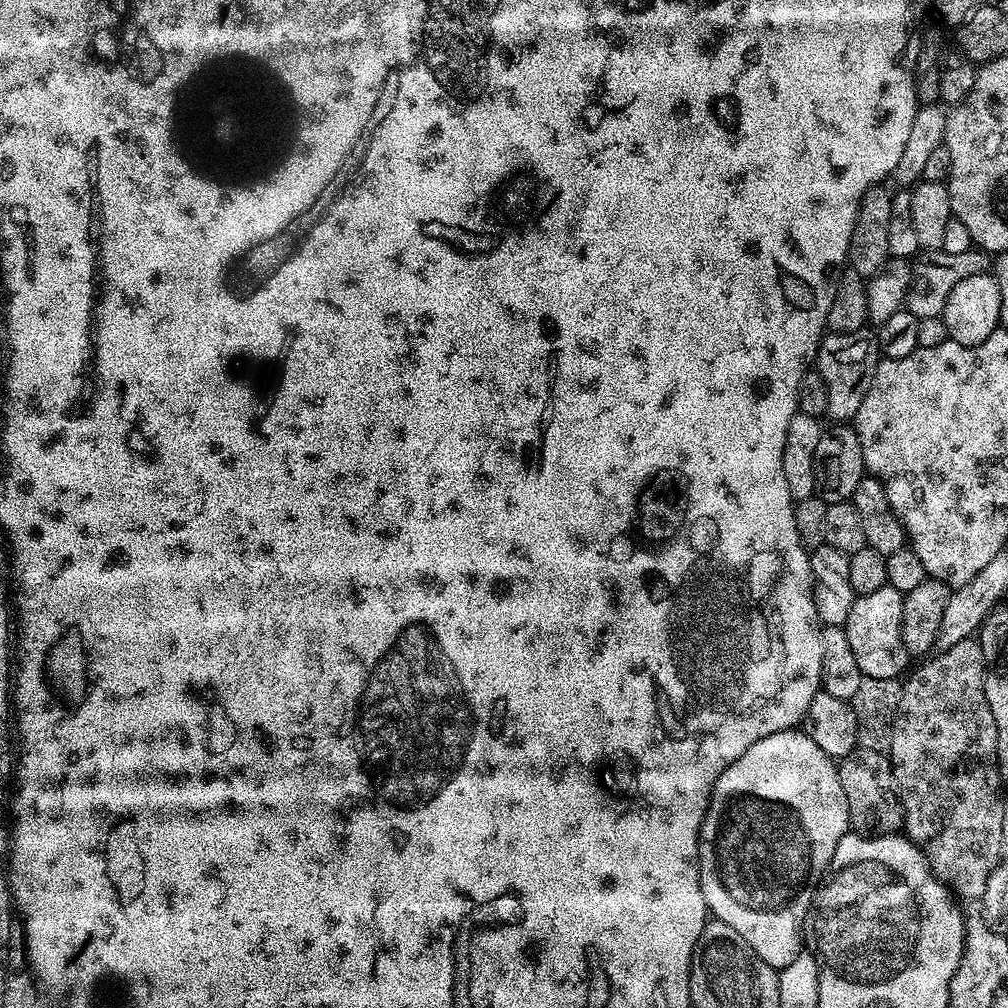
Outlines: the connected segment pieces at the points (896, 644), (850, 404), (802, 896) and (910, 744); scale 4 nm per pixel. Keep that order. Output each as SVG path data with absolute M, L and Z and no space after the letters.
M884 584L882 590L857 596L850 606L850 614L842 627L850 641L850 650L858 661L858 670L862 670L864 677L895 680L905 675L910 657L902 642L903 605L904 593L894 590L894 586Z
M868 331L828 332L820 341L814 368L822 374L822 382L826 382L829 421L855 421L858 406L862 406L862 398L866 398L866 390L870 390L870 382L874 382L874 370L880 365L882 357L877 333Z
M789 730L770 734L766 738L754 742L754 746L750 746L750 750L746 750L746 754L742 754L742 758L738 758L730 766L726 766L726 770L722 770L718 782L712 787L712 796L708 799L708 809L700 827L700 845L698 846L700 885L702 886L702 898L706 902L709 913L715 919L726 922L726 926L731 926L737 934L742 934L742 938L746 938L750 950L754 950L754 954L758 954L758 958L762 958L762 962L766 962L777 970L790 966L790 962L794 962L802 951L800 936L802 940L812 901L816 898L816 889L820 887L829 869L833 867L832 859L838 850L840 839L845 836L849 828L848 803L846 794L842 794L842 782L837 761L833 757L827 756L818 746L818 742L814 742L814 738L810 738L803 730Z
M979 639L963 640L950 650L936 652L923 661L921 668L913 667L907 673L906 679L901 683L902 698L898 702L898 710L894 718L892 731L892 746L886 755L892 761L892 773L896 779L896 787L900 790L900 802L904 806L903 831L913 844L917 844L928 861L932 875L951 890L957 897L965 896L965 901L979 901L986 890L986 881L990 874L997 868L1002 859L1002 806L1006 803L1006 796L1000 787L1000 771L996 765L996 747L998 746L998 726L994 726L994 714L990 714L990 702L986 702L986 686L984 685L984 655Z

